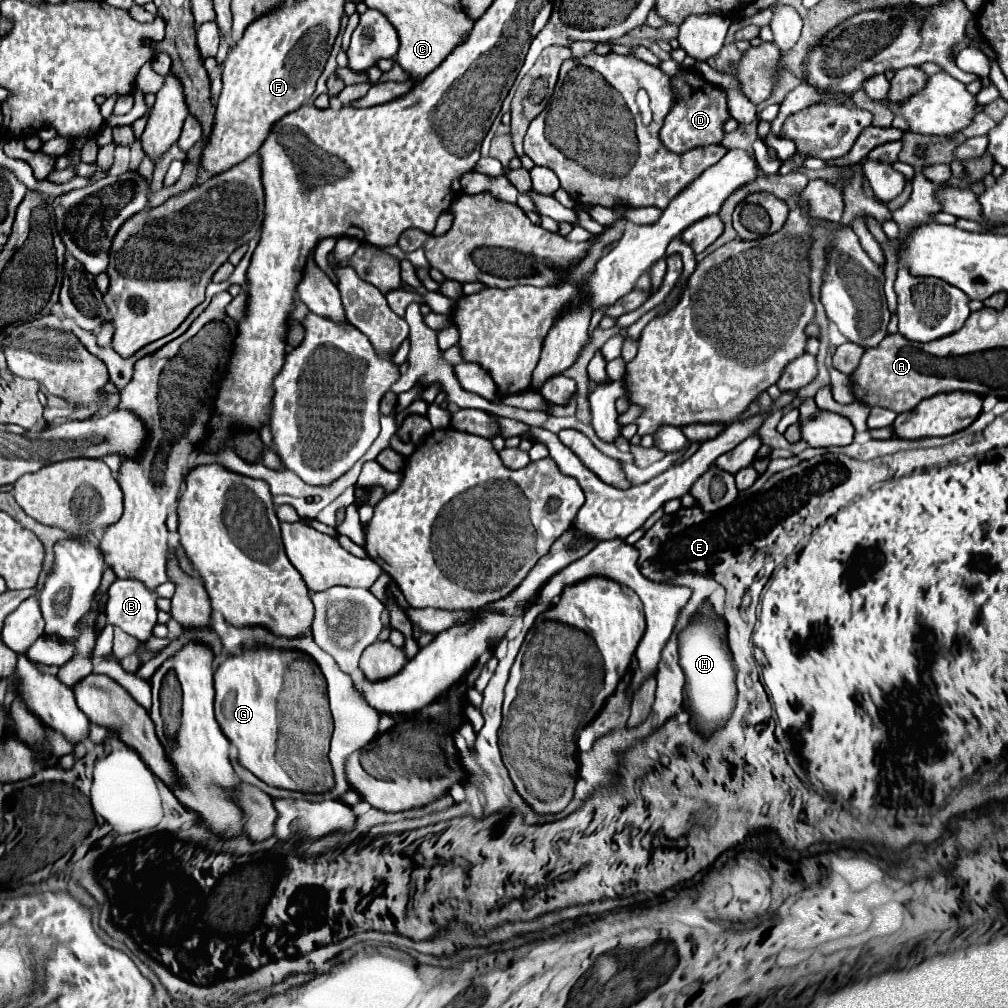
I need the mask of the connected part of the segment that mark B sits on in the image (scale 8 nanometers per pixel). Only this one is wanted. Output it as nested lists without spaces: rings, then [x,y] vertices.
[[[116,579],[108,589],[106,617],[110,625],[118,625],[124,633],[148,643],[156,625],[156,597],[148,593],[140,581]]]

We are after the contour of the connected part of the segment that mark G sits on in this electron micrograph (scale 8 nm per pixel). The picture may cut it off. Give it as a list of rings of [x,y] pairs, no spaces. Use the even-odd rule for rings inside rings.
[[[254,649],[228,657],[214,673],[214,687],[216,687],[214,713],[220,731],[236,747],[238,761],[250,773],[254,773],[266,785],[288,791],[300,791],[296,789],[292,769],[284,769],[284,765],[280,765],[276,759],[276,737],[278,737],[276,701],[280,701],[280,689],[284,683],[286,669],[288,669],[288,651]]]

